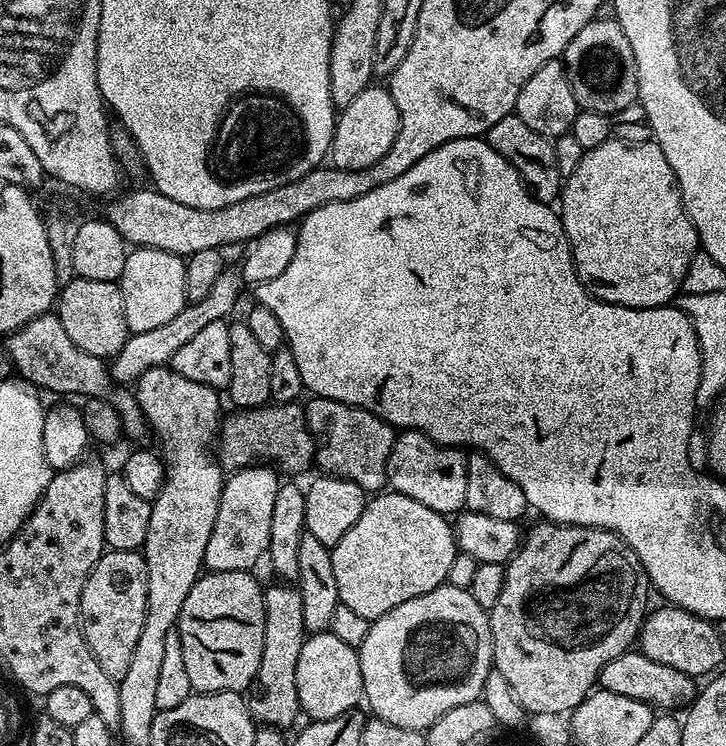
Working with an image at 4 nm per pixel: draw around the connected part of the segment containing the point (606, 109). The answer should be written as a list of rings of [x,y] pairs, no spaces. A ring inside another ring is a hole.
[[[615,18],[591,20],[566,46],[562,63],[568,69],[568,81],[574,90],[577,105],[585,112],[597,112],[603,116],[615,117],[618,110],[637,103],[638,70],[634,62],[634,50],[630,50],[630,38]]]

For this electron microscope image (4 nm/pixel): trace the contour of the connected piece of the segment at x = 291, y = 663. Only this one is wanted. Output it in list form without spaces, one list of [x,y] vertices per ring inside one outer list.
[[[275,582],[264,588],[264,613],[266,634],[262,638],[262,662],[258,662],[258,674],[247,693],[248,712],[257,725],[288,730],[301,715],[298,702],[298,654],[306,639],[302,618],[302,594],[299,587],[288,582]]]

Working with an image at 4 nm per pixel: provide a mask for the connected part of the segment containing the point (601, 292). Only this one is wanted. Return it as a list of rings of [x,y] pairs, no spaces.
[[[613,138],[587,149],[574,174],[563,181],[558,215],[564,223],[578,278],[591,296],[627,308],[662,308],[677,299],[698,241],[696,227],[680,201],[674,170],[670,170],[659,144],[627,144]]]

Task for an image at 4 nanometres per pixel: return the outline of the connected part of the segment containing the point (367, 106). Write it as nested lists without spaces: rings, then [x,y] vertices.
[[[369,86],[350,102],[350,106],[339,109],[336,118],[336,129],[332,139],[330,153],[331,167],[341,171],[362,170],[366,166],[374,166],[386,150],[394,146],[394,138],[398,134],[400,119],[398,106],[394,106],[394,98],[387,87]]]

